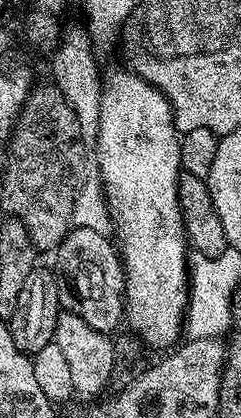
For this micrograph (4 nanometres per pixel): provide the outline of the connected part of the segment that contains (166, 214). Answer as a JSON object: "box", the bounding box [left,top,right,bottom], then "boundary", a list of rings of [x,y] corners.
{"box":[93,69,189,348],"boundary":[[[122,69],[113,71],[108,78],[106,75],[101,86],[101,120],[97,136],[93,139],[93,158],[94,161],[95,158],[99,161],[98,177],[101,179],[103,197],[107,199],[107,206],[111,210],[119,257],[123,259],[123,273],[127,280],[126,325],[131,325],[128,326],[130,333],[138,336],[144,347],[171,348],[180,341],[184,333],[189,297],[189,243],[185,237],[183,213],[179,207],[181,135],[175,129],[175,114],[165,95],[130,69]]]}

